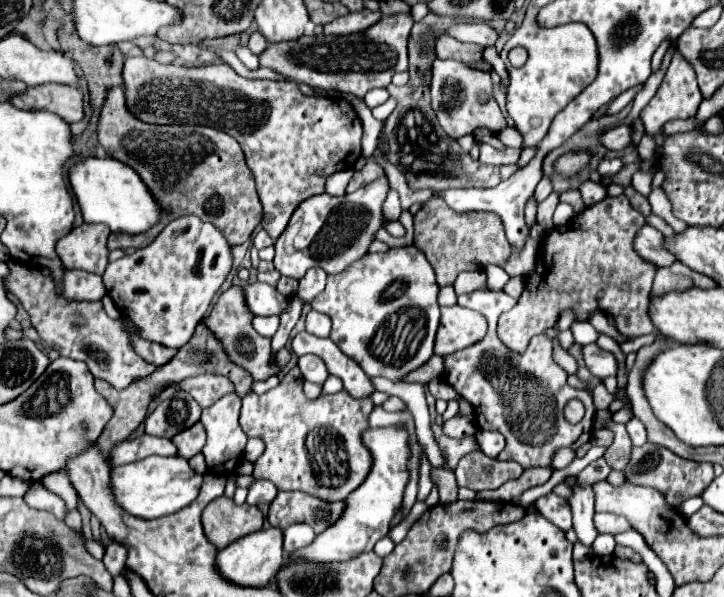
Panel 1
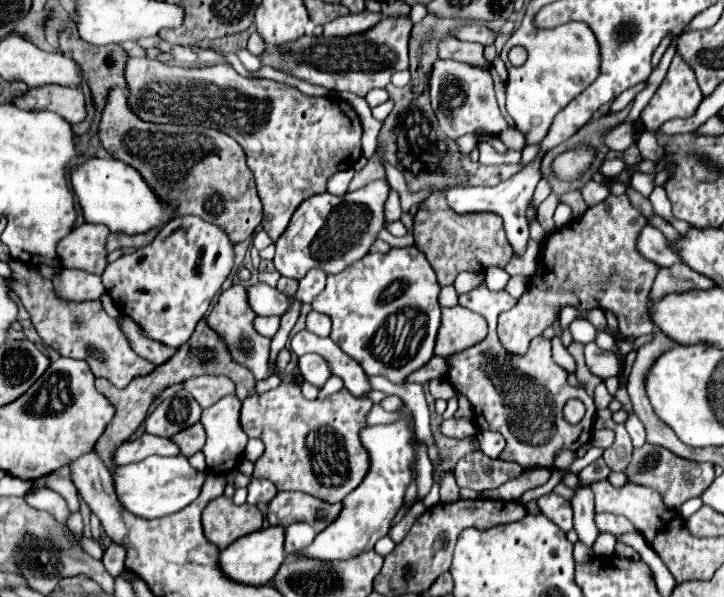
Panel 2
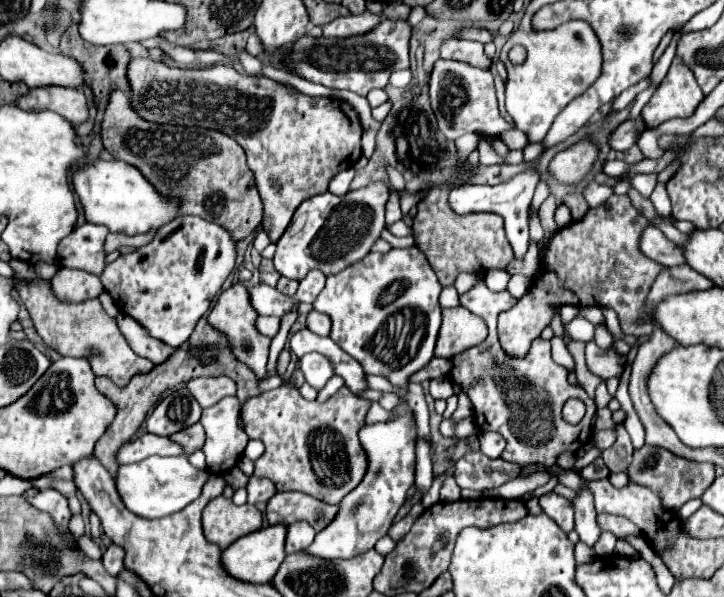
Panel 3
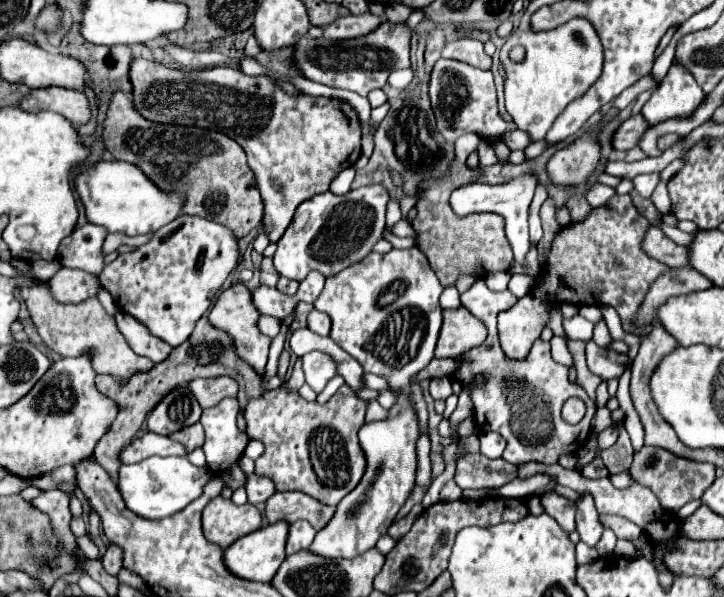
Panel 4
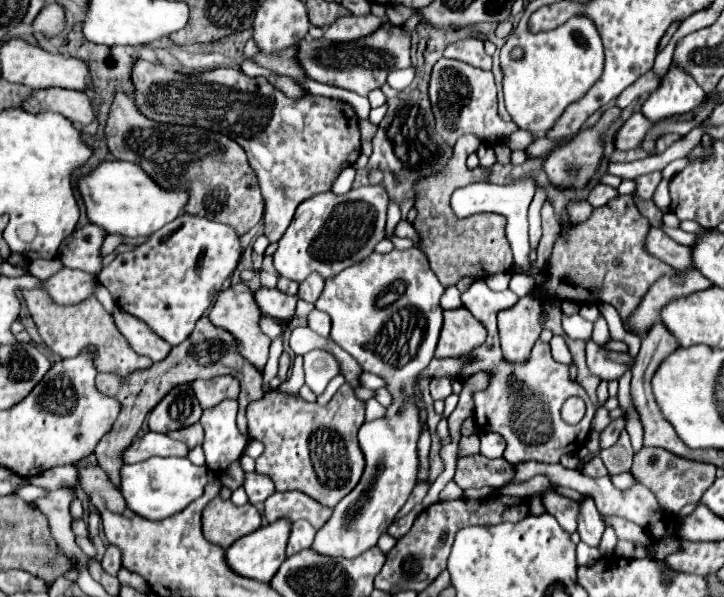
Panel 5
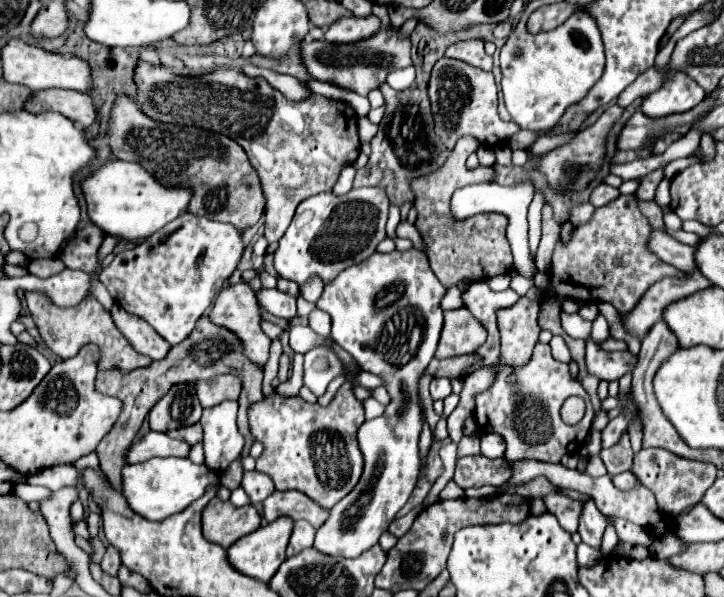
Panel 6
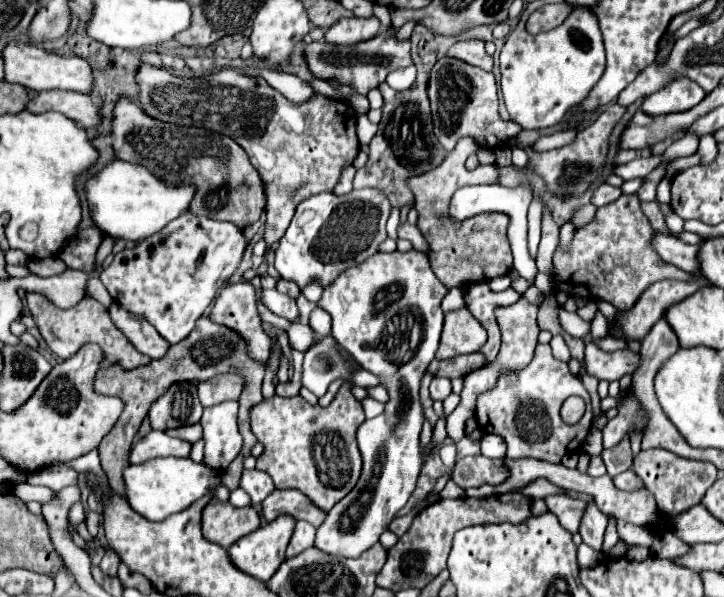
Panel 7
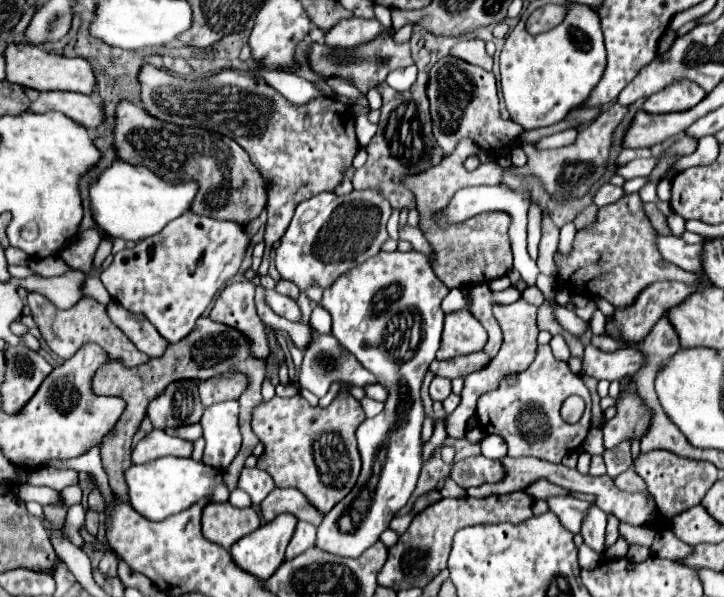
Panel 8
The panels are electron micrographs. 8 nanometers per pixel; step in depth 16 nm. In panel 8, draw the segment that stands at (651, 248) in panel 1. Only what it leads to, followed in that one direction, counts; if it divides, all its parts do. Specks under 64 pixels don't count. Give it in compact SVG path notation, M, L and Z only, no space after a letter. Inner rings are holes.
M658 236L658 250L662 258L690 272L702 272L700 268L702 248L704 248L702 244L690 246L682 238L676 238L676 236Z

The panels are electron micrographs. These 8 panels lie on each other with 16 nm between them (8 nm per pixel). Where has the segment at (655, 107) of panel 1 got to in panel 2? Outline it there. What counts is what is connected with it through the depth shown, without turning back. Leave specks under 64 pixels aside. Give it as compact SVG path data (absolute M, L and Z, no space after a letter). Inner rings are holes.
M674 56L664 82L644 106L640 118L644 120L646 130L656 130L666 120L692 116L702 98L692 68L680 56Z

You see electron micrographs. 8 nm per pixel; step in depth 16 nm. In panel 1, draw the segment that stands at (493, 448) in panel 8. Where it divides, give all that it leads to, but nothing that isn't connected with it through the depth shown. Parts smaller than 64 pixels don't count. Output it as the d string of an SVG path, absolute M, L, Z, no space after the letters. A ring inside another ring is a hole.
M476 432L476 440L480 444L480 450L490 456L490 458L496 458L502 450L504 450L504 436L500 432Z

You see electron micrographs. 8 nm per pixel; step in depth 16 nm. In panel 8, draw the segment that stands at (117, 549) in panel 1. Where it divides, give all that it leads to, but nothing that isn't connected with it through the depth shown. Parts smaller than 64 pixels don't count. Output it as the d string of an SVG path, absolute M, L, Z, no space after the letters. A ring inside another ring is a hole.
M106 552L104 558L100 560L98 564L98 570L104 574L104 576L116 576L116 556L112 552Z

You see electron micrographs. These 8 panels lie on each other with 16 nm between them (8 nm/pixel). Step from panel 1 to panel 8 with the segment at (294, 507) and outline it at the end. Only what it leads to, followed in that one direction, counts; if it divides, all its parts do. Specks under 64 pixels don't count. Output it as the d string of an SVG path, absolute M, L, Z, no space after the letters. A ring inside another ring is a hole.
M274 488L264 498L260 508L262 508L262 516L266 522L274 520L282 512L292 512L298 520L310 522L314 526L318 526L322 522L322 514L296 488Z

